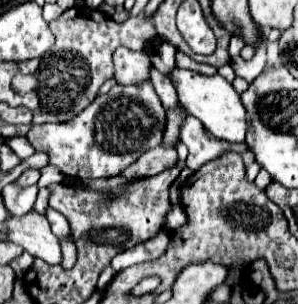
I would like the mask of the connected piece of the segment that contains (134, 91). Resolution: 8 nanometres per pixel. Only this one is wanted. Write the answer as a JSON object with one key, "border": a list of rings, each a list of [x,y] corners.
{"border":[[[152,82],[140,86],[116,84],[108,94],[100,94],[76,118],[64,124],[32,126],[28,140],[38,152],[50,156],[50,164],[64,176],[78,180],[112,178],[134,164],[146,150],[160,144],[166,124],[166,110],[154,92]]]}

